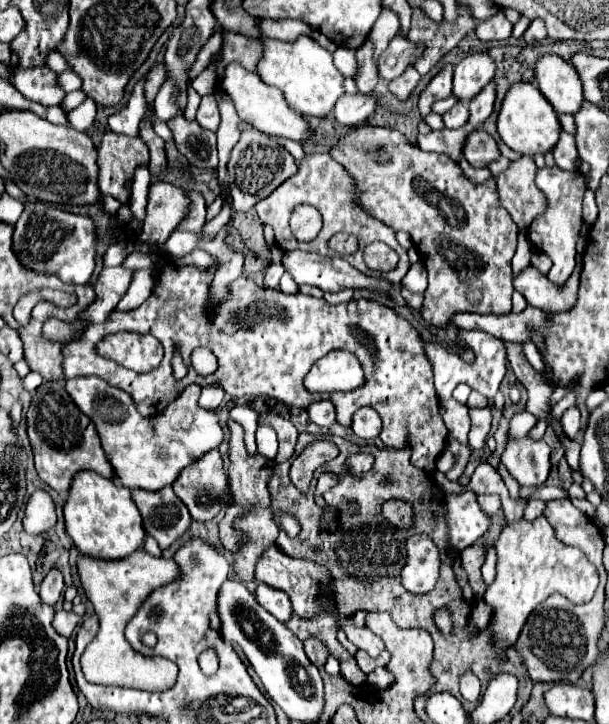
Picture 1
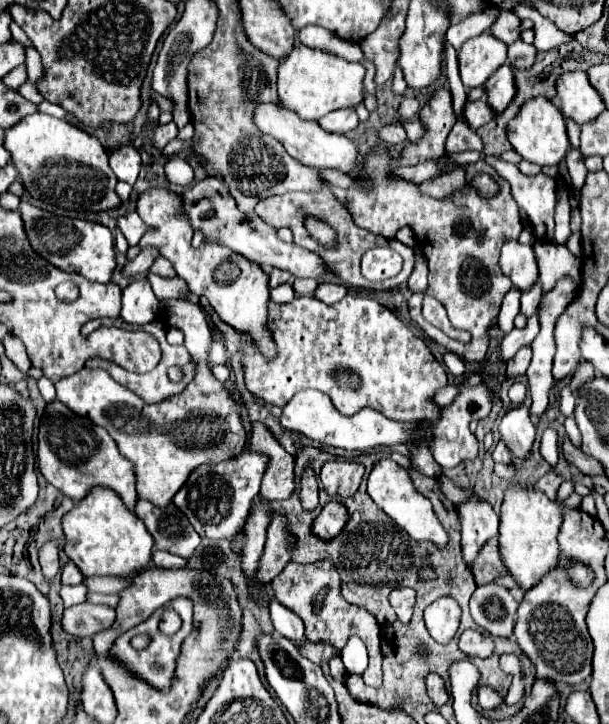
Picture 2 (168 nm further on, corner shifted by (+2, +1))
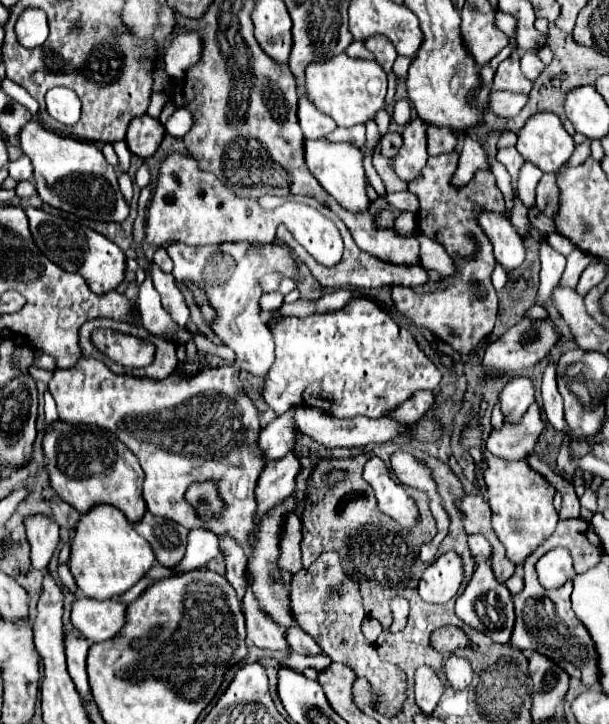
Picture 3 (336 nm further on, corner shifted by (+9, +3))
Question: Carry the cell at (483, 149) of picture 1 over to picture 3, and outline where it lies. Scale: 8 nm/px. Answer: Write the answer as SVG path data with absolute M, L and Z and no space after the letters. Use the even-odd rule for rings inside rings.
M428 126L426 130L426 142L428 142L428 154L438 156L452 152L456 148L456 136L450 132L450 128L438 128L438 126Z

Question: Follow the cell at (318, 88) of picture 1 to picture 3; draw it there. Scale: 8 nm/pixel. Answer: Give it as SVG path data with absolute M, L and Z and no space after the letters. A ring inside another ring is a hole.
M346 54L328 58L326 62L314 62L306 68L306 92L304 92L324 114L332 116L338 126L350 128L354 124L366 124L374 120L376 112L386 108L386 72L376 60L356 60Z

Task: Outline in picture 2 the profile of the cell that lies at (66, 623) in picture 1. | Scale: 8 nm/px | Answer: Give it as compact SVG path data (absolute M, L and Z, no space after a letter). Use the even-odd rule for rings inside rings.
M77 604L65 608L63 612L63 630L73 636L93 636L103 628L109 628L115 620L115 610L109 606L93 606L93 604Z

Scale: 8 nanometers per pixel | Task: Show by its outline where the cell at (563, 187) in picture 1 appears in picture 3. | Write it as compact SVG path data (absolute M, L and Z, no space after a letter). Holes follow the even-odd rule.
M524 162L524 166L520 168L520 174L518 174L518 194L526 206L532 206L536 202L536 198L534 198L536 184L540 178L542 178L542 170L536 168L532 162Z

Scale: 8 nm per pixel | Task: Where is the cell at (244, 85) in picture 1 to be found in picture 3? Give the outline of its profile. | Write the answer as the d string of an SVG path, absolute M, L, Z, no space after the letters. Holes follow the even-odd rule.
M306 140L306 164L312 172L312 176L326 188L330 196L336 198L336 202L346 208L348 212L364 212L370 208L370 200L366 194L366 176L362 158L364 154L358 148L352 148L352 144L334 144L328 140Z

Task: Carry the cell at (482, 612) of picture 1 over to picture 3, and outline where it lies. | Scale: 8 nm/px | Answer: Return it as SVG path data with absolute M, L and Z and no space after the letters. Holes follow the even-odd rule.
M470 536L468 542L470 542L472 556L476 560L476 570L474 570L472 580L468 582L464 594L458 596L458 600L456 600L456 616L460 616L472 628L476 628L476 630L484 632L486 636L490 636L494 642L508 644L510 636L512 636L512 628L514 628L512 596L510 596L506 584L498 582L494 572L492 572L492 564L490 564L492 546L490 546L490 542L484 536Z

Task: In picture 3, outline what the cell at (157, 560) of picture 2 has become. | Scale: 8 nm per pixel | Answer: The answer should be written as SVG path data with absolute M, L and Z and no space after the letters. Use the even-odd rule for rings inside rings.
M202 528L190 530L184 560L176 566L176 570L190 572L194 568L200 568L208 564L216 554L220 554L218 548L218 536L212 532L206 532Z

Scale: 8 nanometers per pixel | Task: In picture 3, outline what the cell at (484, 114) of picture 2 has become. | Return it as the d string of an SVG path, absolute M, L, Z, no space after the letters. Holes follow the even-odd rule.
M492 92L490 110L498 116L516 116L528 102L528 94L518 92Z

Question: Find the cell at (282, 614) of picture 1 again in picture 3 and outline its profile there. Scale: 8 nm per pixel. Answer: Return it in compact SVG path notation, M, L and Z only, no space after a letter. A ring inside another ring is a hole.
M292 626L286 630L286 640L290 644L290 650L292 652L298 652L298 654L304 654L304 656L318 656L322 654L320 646L314 642L314 638L310 638L302 628L298 626Z

